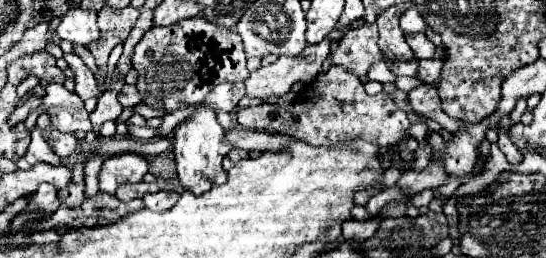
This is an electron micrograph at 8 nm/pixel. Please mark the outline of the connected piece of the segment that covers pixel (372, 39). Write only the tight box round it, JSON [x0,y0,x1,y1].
[333,23,385,77]

